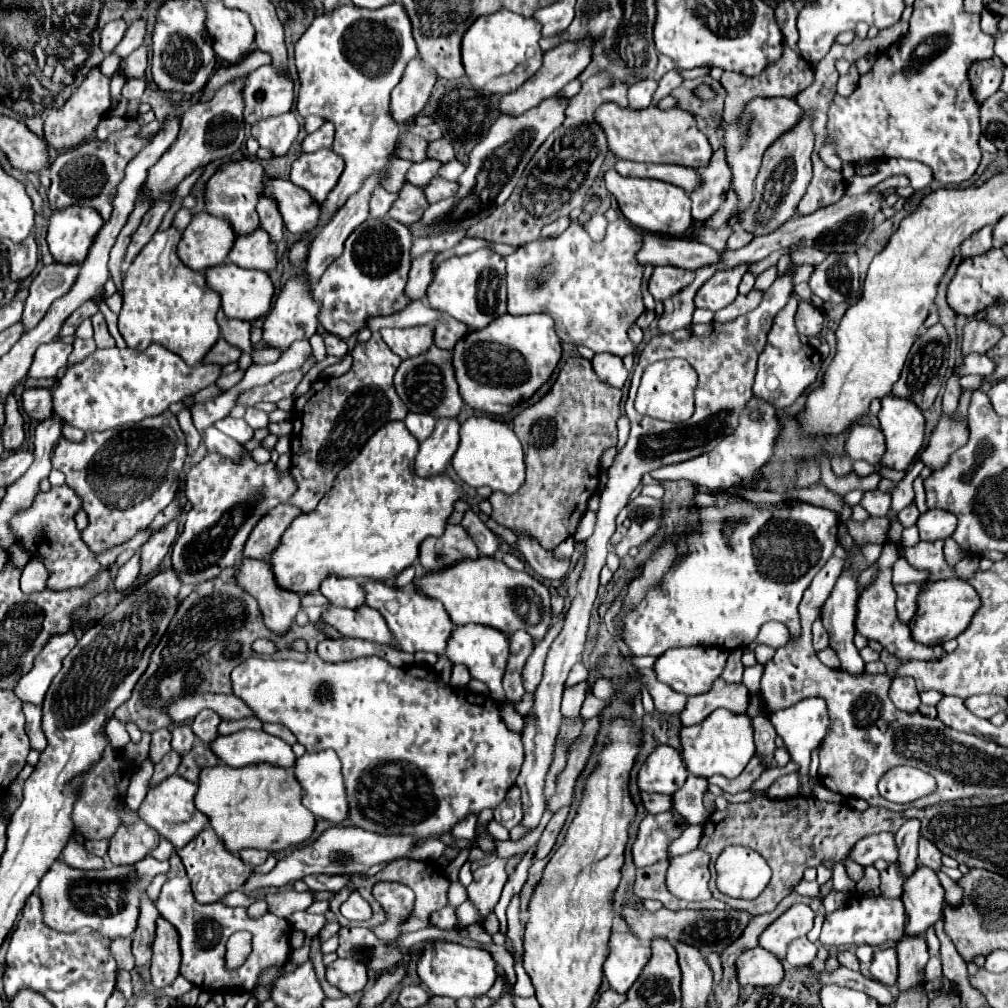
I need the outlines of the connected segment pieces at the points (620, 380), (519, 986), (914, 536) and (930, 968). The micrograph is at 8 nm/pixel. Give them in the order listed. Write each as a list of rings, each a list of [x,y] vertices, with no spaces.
[[[597,353],[593,357],[593,369],[597,373],[597,377],[617,389],[621,389],[627,381],[627,369],[623,367],[623,361],[613,355],[613,353]]]
[[[517,963],[515,965],[515,973],[517,973],[517,983],[513,987],[515,995],[517,997],[533,997],[535,995],[535,989],[533,989],[533,983],[531,983],[529,975],[523,969],[523,963]]]
[[[913,525],[913,527],[909,527],[909,529],[905,529],[905,531],[903,531],[903,537],[901,537],[901,543],[899,543],[897,547],[899,547],[899,551],[901,551],[903,547],[909,547],[909,545],[915,545],[915,543],[919,543],[919,533],[917,533],[917,527]]]
[[[931,957],[925,969],[925,981],[935,981],[941,977],[941,959],[939,957]]]

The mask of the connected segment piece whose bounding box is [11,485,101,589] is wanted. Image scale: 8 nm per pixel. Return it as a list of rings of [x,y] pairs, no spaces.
[[[61,485],[61,487],[51,487],[51,491],[47,493],[41,491],[35,497],[31,509],[25,509],[11,519],[11,529],[17,537],[17,543],[31,557],[37,555],[45,557],[45,567],[49,571],[49,581],[47,581],[49,589],[81,587],[101,571],[95,553],[89,547],[85,547],[81,533],[75,527],[73,517],[77,509],[81,509],[81,499],[69,485]]]

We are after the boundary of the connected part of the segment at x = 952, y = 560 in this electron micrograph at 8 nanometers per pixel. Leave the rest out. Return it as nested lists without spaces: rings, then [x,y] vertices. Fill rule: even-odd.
[[[951,537],[945,539],[945,559],[947,559],[947,563],[955,567],[963,557],[965,557],[965,551]]]

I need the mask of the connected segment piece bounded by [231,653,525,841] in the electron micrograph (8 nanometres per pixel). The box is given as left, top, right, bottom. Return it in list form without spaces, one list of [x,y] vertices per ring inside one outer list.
[[[315,653],[307,657],[307,661],[275,661],[275,659],[261,659],[261,657],[249,657],[241,665],[237,665],[231,673],[233,679],[233,693],[241,697],[261,721],[269,723],[279,723],[285,725],[287,729],[293,731],[297,741],[309,751],[317,753],[323,749],[333,749],[341,763],[343,763],[343,777],[345,777],[345,787],[347,787],[347,799],[349,799],[349,821],[361,829],[375,831],[375,833],[411,833],[415,835],[417,841],[429,839],[429,837],[441,837],[447,831],[453,829],[453,825],[464,819],[467,815],[475,813],[479,815],[483,809],[495,809],[503,799],[509,787],[515,783],[519,771],[521,771],[521,761],[525,757],[521,735],[513,733],[505,727],[501,715],[499,715],[499,705],[487,697],[487,695],[475,695],[467,689],[453,689],[447,683],[439,679],[439,675],[431,667],[423,665],[411,665],[411,667],[391,667],[385,659],[381,657],[361,657],[357,661],[341,661],[341,663],[323,663]]]

